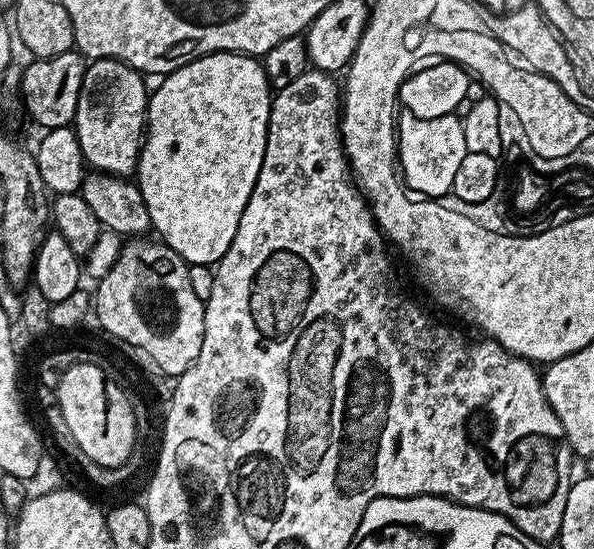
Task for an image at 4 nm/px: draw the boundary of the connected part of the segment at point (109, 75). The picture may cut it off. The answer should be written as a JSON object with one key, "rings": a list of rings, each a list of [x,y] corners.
{"rings":[[[95,59],[87,62],[86,72],[80,85],[80,101],[76,105],[74,132],[78,135],[82,158],[95,172],[130,177],[138,170],[138,154],[146,130],[146,105],[148,102],[147,80],[133,71],[127,63],[115,59]]]}

